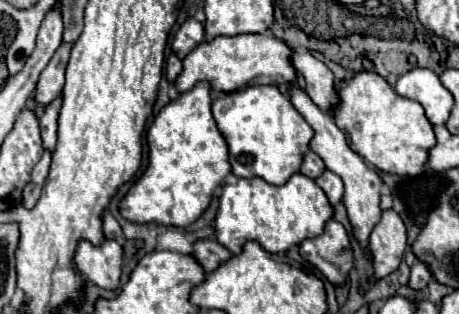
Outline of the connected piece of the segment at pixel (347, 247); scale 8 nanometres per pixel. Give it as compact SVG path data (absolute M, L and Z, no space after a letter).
M334 218L326 222L320 236L300 242L300 256L320 270L334 286L342 286L346 282L354 264L350 236Z

